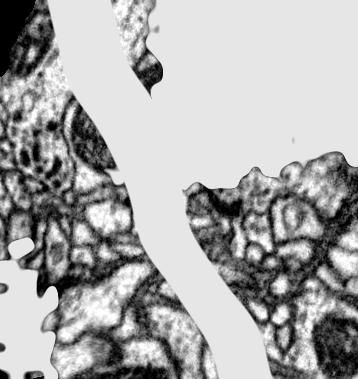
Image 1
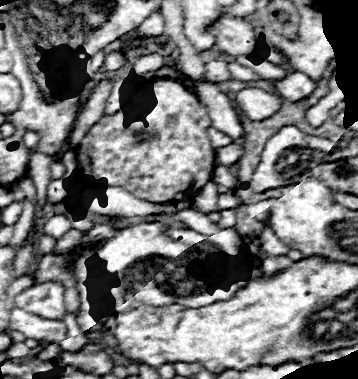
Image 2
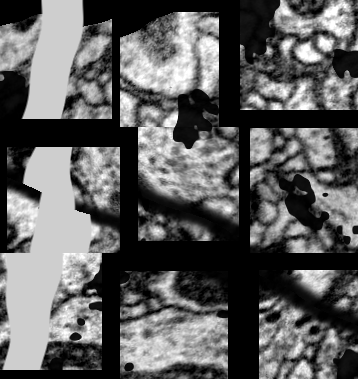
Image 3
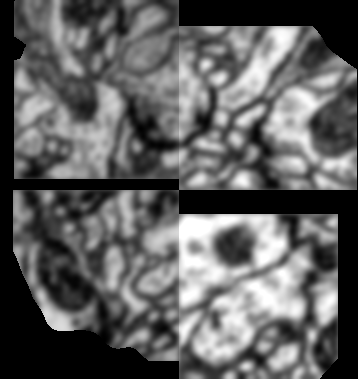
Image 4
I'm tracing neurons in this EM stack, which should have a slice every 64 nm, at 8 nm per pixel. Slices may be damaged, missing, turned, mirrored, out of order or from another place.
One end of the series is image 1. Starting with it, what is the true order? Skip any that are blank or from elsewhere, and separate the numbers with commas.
1, 3, 2, 4

